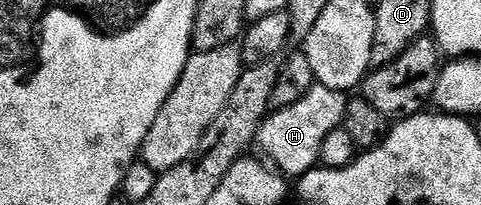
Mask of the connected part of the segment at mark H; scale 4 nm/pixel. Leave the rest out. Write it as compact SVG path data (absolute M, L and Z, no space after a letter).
M315 83L299 102L283 109L275 109L267 116L256 138L257 148L262 148L278 172L287 178L304 176L319 164L324 139L328 139L332 131L343 128L347 100L347 94L343 90L329 89Z

